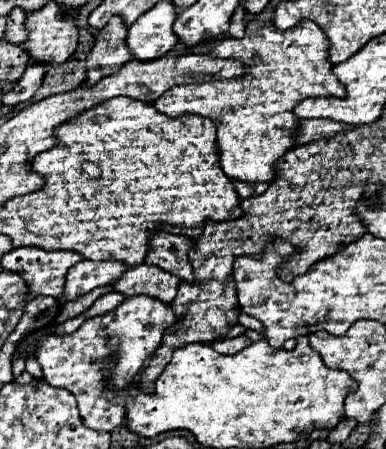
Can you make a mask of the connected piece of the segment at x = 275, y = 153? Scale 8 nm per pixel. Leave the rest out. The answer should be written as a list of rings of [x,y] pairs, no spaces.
[[[310,20],[294,28],[276,30],[260,22],[248,22],[242,38],[222,36],[204,44],[206,54],[214,58],[234,58],[244,66],[240,78],[212,80],[196,86],[176,86],[164,92],[154,108],[166,116],[198,114],[216,124],[216,148],[220,168],[228,178],[242,182],[270,182],[274,164],[292,148],[292,130],[298,118],[292,114],[296,102],[310,96],[344,96],[328,62],[328,38]]]

